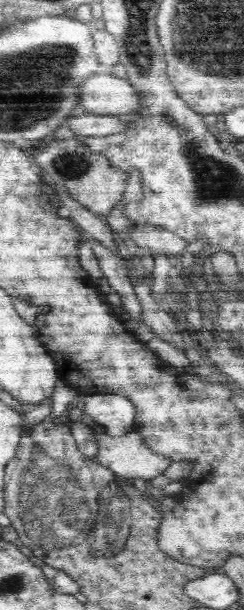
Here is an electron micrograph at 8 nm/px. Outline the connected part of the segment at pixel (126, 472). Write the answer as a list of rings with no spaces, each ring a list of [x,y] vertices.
[[[95,421],[90,425],[98,442],[95,460],[119,476],[147,481],[163,475],[172,463],[171,458],[153,452],[135,431],[112,437],[103,431],[103,425]]]

